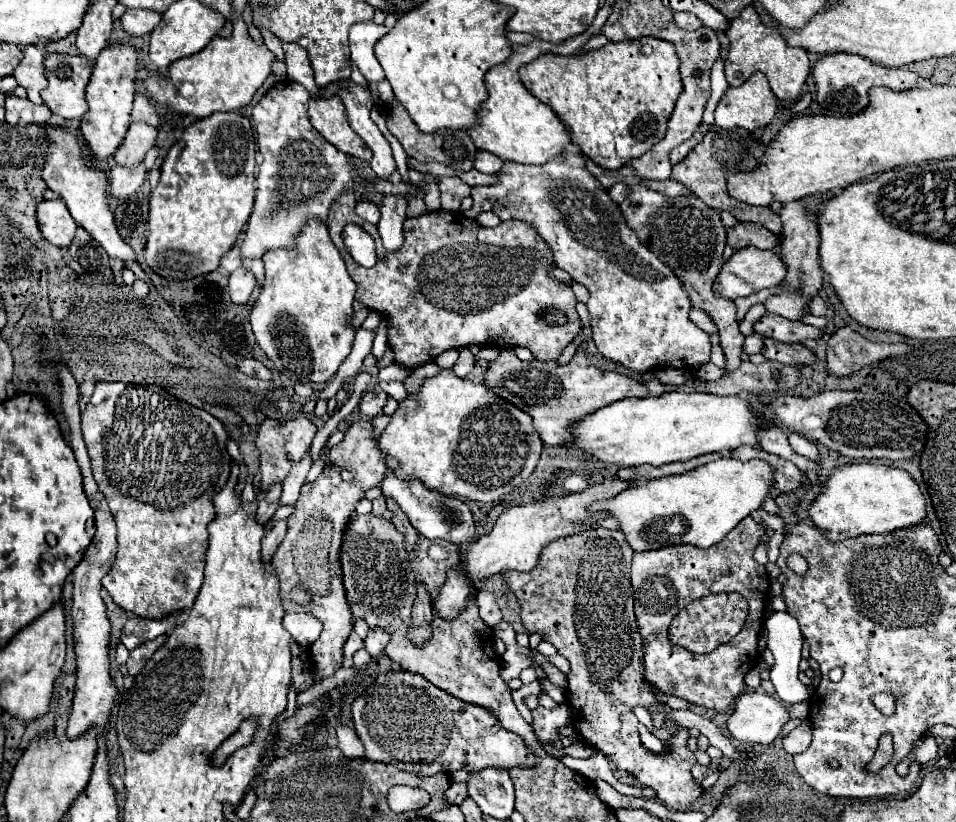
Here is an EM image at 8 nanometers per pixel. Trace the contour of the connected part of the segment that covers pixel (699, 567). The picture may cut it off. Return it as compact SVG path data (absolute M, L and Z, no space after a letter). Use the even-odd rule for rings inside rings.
M750 516L744 518L726 538L710 548L698 548L692 544L664 546L658 550L634 552L632 562L632 588L636 596L636 618L638 628L644 638L644 668L646 680L664 694L684 698L692 704L700 704L718 714L726 714L740 694L746 692L744 676L758 666L762 656L758 650L758 640L764 628L768 598L770 598L770 576L762 564L758 564L752 554L758 540L766 534L758 522ZM718 592L738 592L748 602L758 602L758 608L748 614L748 620L740 634L730 640L730 646L720 646L710 654L692 656L692 652L673 645L668 638L668 629L678 610L688 606L696 598Z

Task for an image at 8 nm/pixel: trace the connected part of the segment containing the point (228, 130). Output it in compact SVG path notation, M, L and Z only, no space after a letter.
M214 112L188 126L182 138L168 150L162 176L150 196L148 244L144 250L148 266L164 278L188 280L218 268L220 258L234 246L254 206L254 154L256 140L246 116L238 112Z

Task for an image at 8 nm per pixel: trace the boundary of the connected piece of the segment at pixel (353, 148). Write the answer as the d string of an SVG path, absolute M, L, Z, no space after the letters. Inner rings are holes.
M340 96L310 98L308 116L312 126L340 152L360 160L372 158L372 150L364 144L364 140L360 140L360 136L356 136L356 132L352 132L346 118L344 102Z

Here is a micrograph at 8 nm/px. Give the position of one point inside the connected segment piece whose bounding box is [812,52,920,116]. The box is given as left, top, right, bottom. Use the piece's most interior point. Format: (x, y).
(842, 80)

